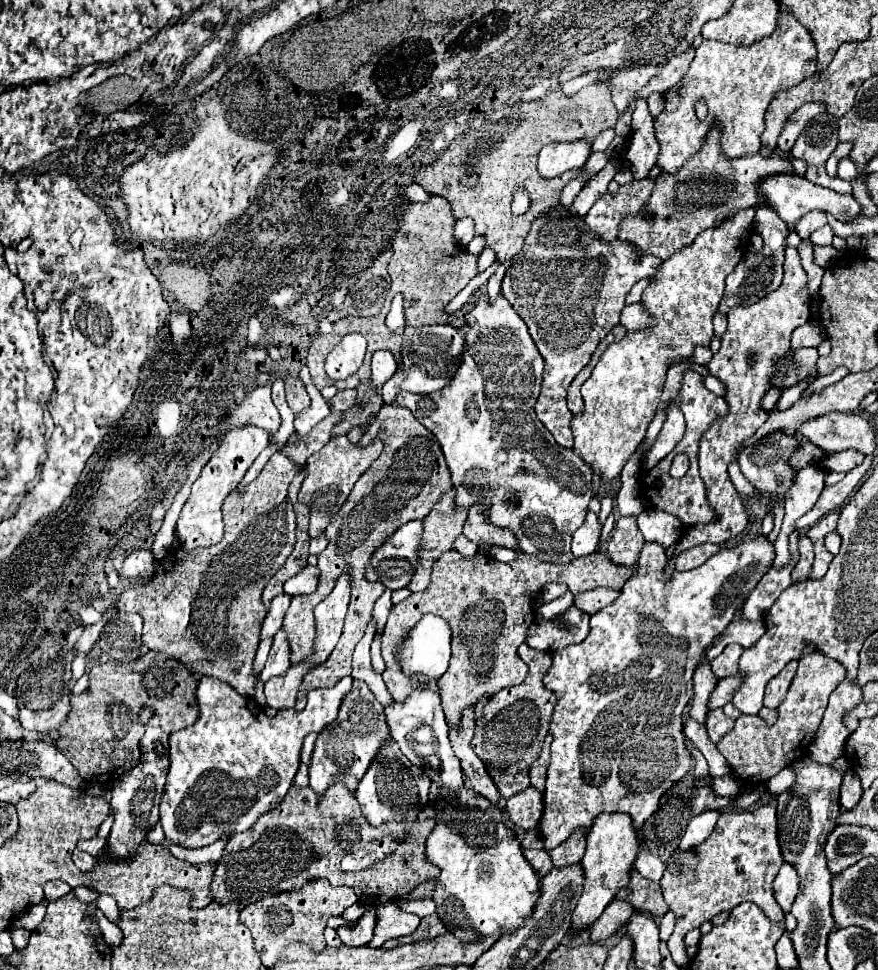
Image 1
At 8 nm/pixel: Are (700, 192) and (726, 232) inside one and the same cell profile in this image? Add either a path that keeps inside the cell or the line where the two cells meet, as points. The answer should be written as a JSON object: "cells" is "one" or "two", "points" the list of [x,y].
{"cells":"two","points":[[675,254],[686,246],[690,246],[702,232],[710,228],[716,228],[725,219],[731,218],[740,210],[752,206],[757,207]]}

